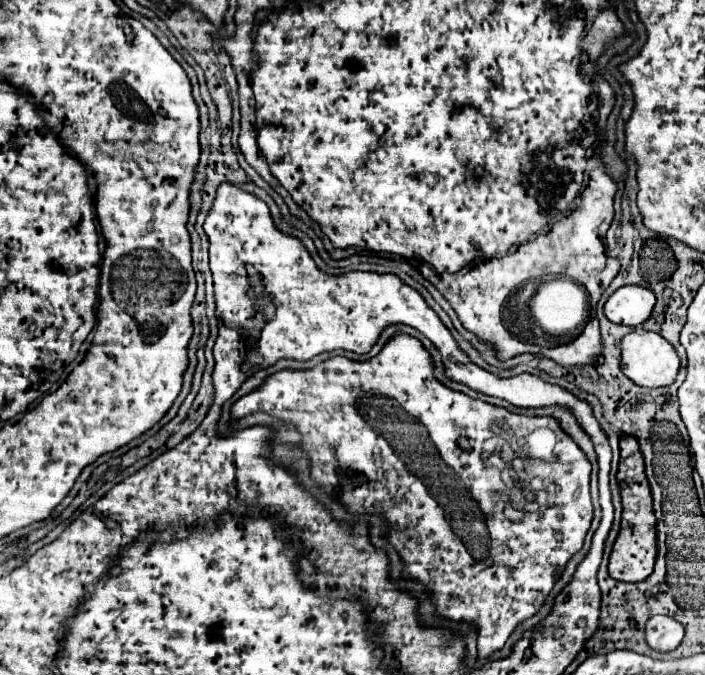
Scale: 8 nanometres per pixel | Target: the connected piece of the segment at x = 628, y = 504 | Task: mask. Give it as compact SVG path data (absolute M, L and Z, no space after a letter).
M625 434L619 440L619 448L621 448L621 460L619 460L617 482L623 498L623 520L619 536L613 544L613 554L609 556L609 576L621 582L641 582L653 572L655 552L657 552L653 498L645 476L645 464L639 452L639 442L633 436Z

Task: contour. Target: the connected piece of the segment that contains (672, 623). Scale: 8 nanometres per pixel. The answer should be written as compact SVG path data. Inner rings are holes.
M653 616L647 620L645 626L647 644L659 652L675 650L681 644L683 634L685 634L683 626L671 616Z

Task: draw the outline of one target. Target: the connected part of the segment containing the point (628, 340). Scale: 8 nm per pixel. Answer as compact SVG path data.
M637 328L621 340L621 370L637 386L661 388L669 386L675 380L679 372L679 356L675 348L667 340L663 340L663 336Z

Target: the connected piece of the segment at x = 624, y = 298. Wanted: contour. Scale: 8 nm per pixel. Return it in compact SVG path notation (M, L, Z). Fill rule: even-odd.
M623 286L605 302L605 316L615 324L639 326L655 306L655 296L641 286Z

